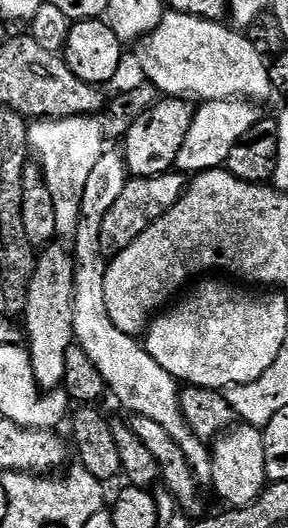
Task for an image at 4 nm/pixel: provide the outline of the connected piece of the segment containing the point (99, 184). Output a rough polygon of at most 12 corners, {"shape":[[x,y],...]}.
{"shape":[[102,153],[71,238],[73,335],[133,417],[155,419],[194,478],[210,446],[187,427],[179,382],[107,311],[99,234],[127,180]]}

